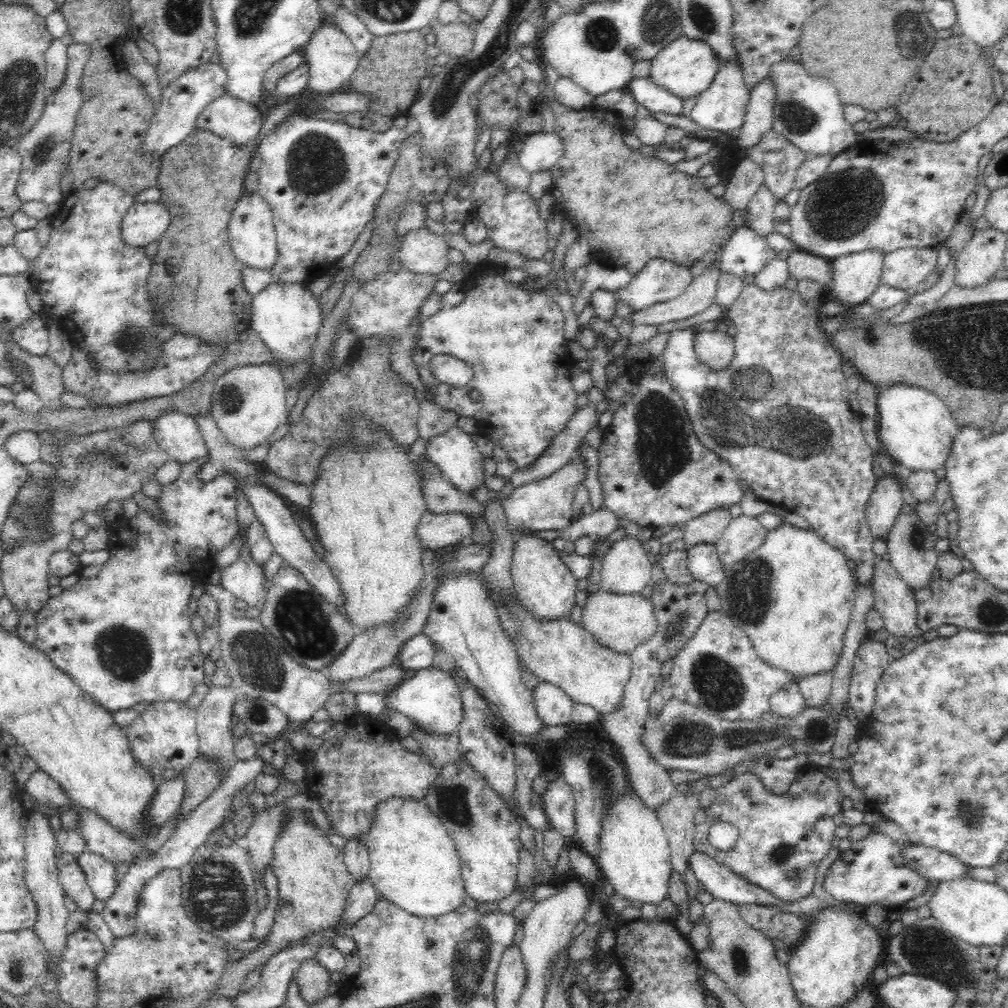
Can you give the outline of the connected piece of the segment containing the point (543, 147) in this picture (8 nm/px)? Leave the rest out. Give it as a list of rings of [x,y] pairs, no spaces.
[[[537,132],[523,137],[524,146],[517,154],[520,166],[526,172],[551,169],[563,155],[563,142],[556,132]]]

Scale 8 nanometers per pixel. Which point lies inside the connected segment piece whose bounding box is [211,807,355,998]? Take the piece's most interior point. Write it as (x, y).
(314, 883)

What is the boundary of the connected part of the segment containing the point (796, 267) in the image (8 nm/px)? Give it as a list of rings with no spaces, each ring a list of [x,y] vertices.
[[[797,247],[788,253],[788,272],[797,280],[810,278],[817,281],[825,292],[831,287],[829,261],[827,258],[816,256]]]

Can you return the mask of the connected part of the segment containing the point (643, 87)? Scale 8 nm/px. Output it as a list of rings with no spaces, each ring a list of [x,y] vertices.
[[[634,77],[628,85],[634,100],[646,107],[652,114],[679,115],[684,108],[684,99],[667,92],[649,77]]]

